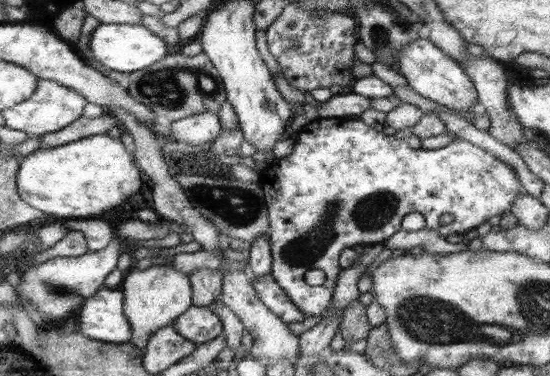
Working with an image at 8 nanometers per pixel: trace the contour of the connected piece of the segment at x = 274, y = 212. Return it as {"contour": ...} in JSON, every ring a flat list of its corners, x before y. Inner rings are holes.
{"contour":[[332,117,312,120,304,125,301,131,297,132,292,153,284,158,275,158,268,162,266,168,260,170,259,175,260,179,258,183,260,187,262,187,262,191,264,191,268,209,268,221,270,223,270,226,268,226,272,256,270,275,277,281,278,285,285,290,286,295,290,297,290,300,296,307,299,307,299,311,306,318,325,313,326,307,330,307,332,295,334,295,332,291,334,291,336,287,336,281,338,281,340,274,338,257,340,257,340,253,342,253,346,247,354,247,354,243,362,243,362,241,366,243,366,246,385,242,401,229,402,218,409,213,421,213,424,216,426,228,434,229,434,231,438,231,442,236,447,236,451,233,464,235,464,233,470,231,471,228,477,228,479,225,488,223,488,220,494,217,494,215,502,215,512,211,512,207,515,207,516,198,518,198,520,194,525,193,523,183,520,182,520,177,516,177,516,171,512,169,512,165,506,165,506,163,500,161,498,157,490,155,488,151,480,149,479,146,474,145,466,139,455,137,448,145,434,150,410,148,407,146,406,139,398,139,394,135,386,135,383,132,378,132,364,123,359,117,349,117,348,119],[444,213,446,213,446,215,452,215,454,220,451,223,440,225,440,217,442,217],[308,269,322,269,326,276,325,282,320,286,312,286,306,283,302,277]]}

